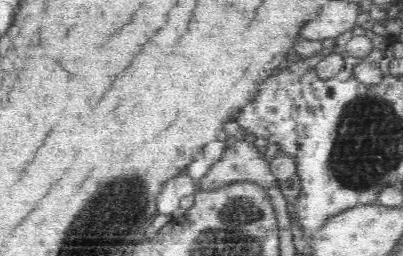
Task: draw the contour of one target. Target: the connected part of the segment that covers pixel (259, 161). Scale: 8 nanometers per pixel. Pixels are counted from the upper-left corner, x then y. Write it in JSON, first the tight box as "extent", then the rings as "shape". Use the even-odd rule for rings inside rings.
{"extent":[198,137,283,191],"shape":[[[242,137],[221,155],[198,184],[200,190],[206,191],[235,181],[253,181],[265,188],[283,182],[272,173],[270,162],[265,161],[255,145]]]}

